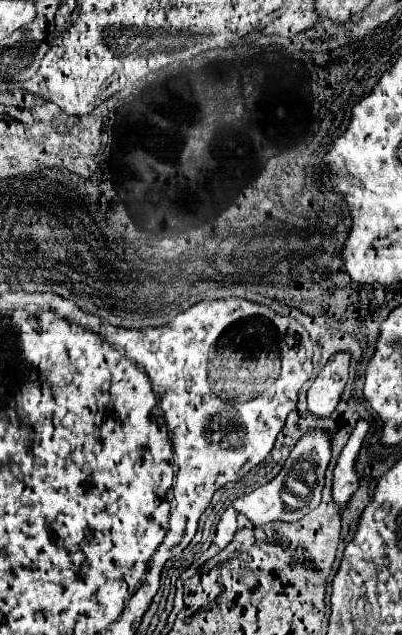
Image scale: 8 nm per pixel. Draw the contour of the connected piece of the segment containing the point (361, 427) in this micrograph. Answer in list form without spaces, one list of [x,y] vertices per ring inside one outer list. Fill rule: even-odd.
[[[360,420],[348,440],[348,444],[344,446],[344,450],[338,456],[338,464],[334,468],[334,478],[332,478],[332,498],[334,502],[340,506],[340,510],[346,508],[346,504],[350,502],[352,494],[358,488],[358,476],[354,472],[354,464],[356,464],[356,456],[370,431],[370,424]]]

